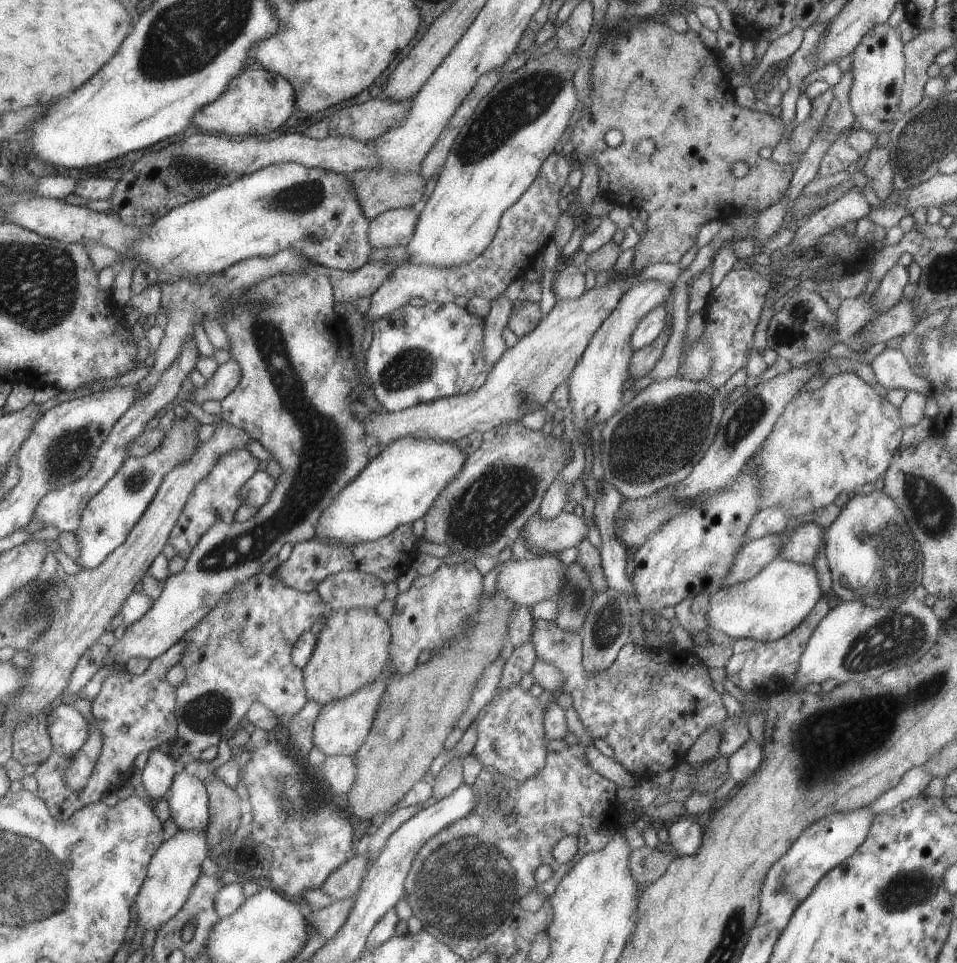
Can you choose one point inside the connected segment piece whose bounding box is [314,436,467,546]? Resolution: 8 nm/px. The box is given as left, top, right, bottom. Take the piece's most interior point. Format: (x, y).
(401, 482)

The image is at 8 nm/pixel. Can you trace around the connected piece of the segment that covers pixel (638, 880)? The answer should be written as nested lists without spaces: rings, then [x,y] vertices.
[[[641,847],[631,849],[627,858],[629,862],[629,874],[637,886],[643,887],[647,883],[657,880],[665,872],[670,861],[668,854],[659,851],[659,848],[651,849]]]

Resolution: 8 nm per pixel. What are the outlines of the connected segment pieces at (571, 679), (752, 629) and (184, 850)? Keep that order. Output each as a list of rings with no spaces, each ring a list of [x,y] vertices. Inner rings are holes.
[[[533,619],[530,631],[531,644],[536,657],[561,672],[563,692],[572,698],[572,707],[577,712],[586,734],[601,739],[613,751],[613,760],[636,780],[649,781],[659,772],[675,768],[686,760],[687,749],[709,726],[720,725],[728,714],[720,694],[713,690],[707,667],[691,651],[678,650],[675,646],[666,649],[645,649],[631,642],[625,643],[615,660],[601,672],[586,672],[582,668],[582,638],[575,632],[561,630],[554,621]]]
[[[775,558],[767,562],[753,578],[721,587],[710,596],[709,610],[705,614],[707,627],[734,640],[737,638],[753,638],[757,642],[777,640],[803,622],[822,594],[812,564],[797,564]]]
[[[178,830],[173,836],[163,841],[150,858],[149,866],[146,868],[145,880],[141,883],[138,893],[135,895],[135,921],[131,923],[132,927],[137,924],[143,930],[143,933],[149,930],[155,931],[163,922],[167,922],[169,918],[175,916],[187,900],[195,881],[201,876],[201,862],[208,855],[206,832],[203,830],[201,832]]]

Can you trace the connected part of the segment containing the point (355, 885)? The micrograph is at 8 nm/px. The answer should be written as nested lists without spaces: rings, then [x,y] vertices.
[[[367,852],[354,854],[329,874],[319,890],[333,900],[356,897],[368,863]]]

